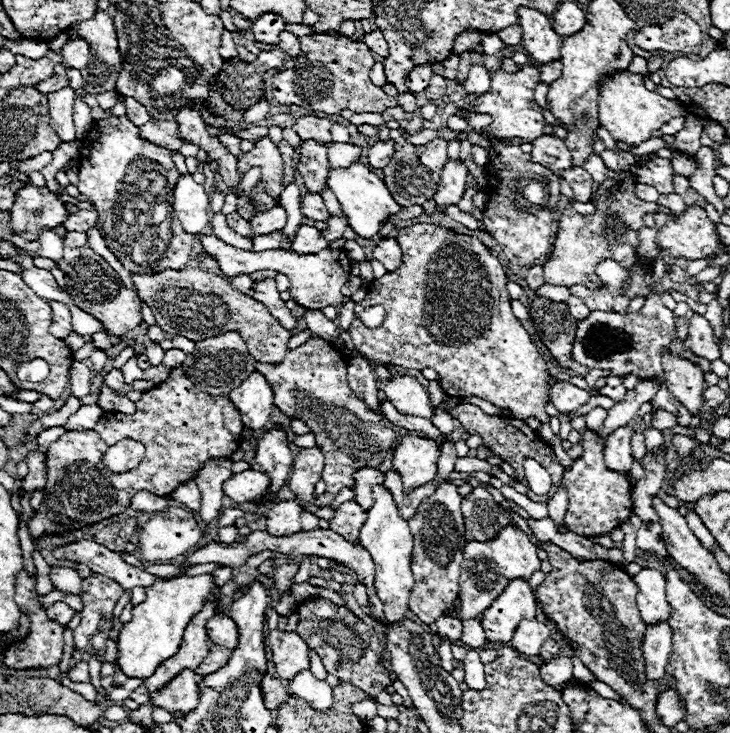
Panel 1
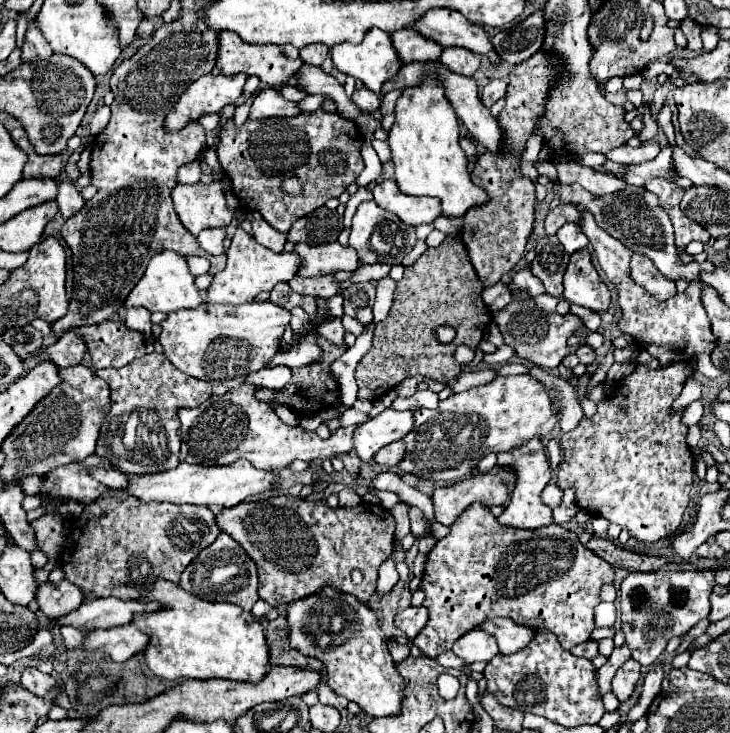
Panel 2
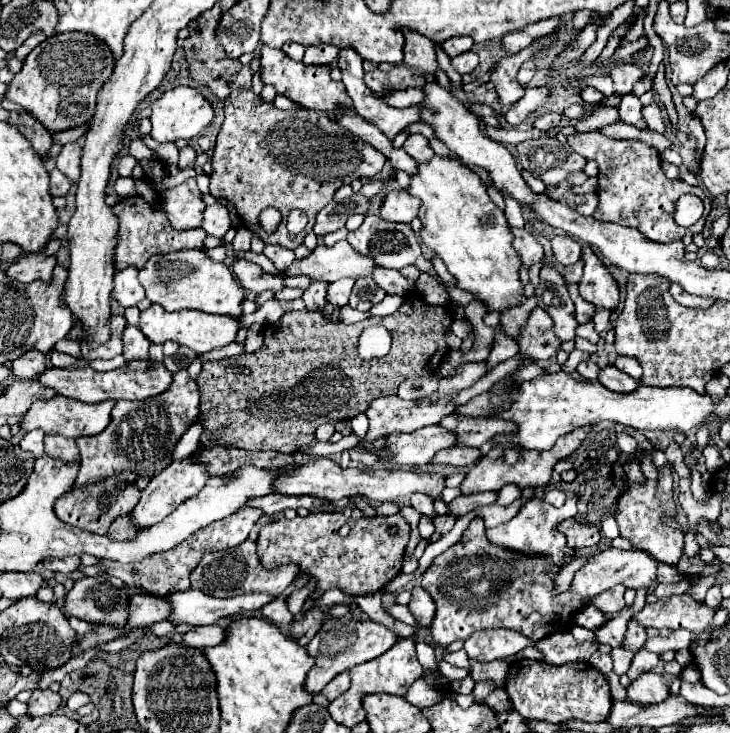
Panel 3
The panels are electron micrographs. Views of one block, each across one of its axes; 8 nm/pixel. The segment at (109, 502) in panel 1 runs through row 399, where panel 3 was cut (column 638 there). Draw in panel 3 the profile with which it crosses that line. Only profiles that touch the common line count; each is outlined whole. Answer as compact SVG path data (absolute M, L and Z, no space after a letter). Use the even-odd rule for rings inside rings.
M584 132L578 136L570 136L568 144L572 146L574 152L582 154L588 160L596 160L600 166L598 190L596 190L600 204L592 214L596 220L618 222L622 226L638 228L650 240L664 242L664 244L682 240L684 234L702 232L706 216L710 214L710 208L712 208L710 196L698 186L690 186L682 180L668 180L660 168L660 156L652 146L648 148L648 144L638 140L612 140L612 138L600 136L598 132ZM682 194L696 194L704 202L704 218L690 228L682 228L674 222L676 202Z

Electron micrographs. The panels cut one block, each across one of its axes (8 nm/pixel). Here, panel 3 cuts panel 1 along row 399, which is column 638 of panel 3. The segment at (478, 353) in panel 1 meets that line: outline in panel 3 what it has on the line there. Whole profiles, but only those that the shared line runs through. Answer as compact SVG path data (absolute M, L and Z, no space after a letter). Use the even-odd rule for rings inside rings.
M666 462L664 466L658 466L658 478L656 480L644 480L644 484L628 482L626 490L616 502L616 522L620 526L620 536L628 538L630 544L638 550L648 552L652 558L676 564L684 550L684 534L664 522L664 518L676 518L676 502L672 492L672 464Z

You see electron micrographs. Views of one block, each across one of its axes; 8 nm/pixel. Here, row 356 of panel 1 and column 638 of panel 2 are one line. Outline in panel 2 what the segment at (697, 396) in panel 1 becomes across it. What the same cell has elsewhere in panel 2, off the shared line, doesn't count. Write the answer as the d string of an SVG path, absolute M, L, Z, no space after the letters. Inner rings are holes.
M628 660L626 666L622 666L614 680L612 680L612 692L618 696L618 700L628 700L640 680L640 664L636 660Z

